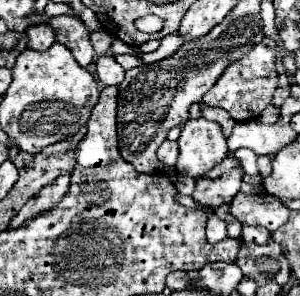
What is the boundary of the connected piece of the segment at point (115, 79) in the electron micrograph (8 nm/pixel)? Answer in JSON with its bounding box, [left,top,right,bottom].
[96,55,124,85]

